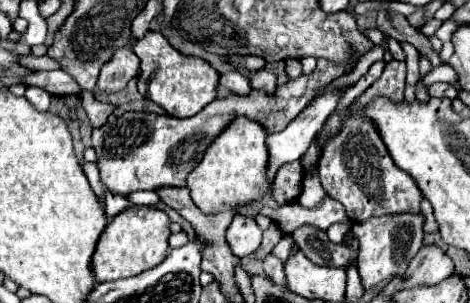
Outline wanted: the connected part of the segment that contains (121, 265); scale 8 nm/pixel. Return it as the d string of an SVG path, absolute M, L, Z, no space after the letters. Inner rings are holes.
M129 206L121 214L117 214L97 242L97 250L93 254L93 270L99 282L119 280L127 276L135 276L147 268L159 264L169 250L169 236L171 236L171 220L167 212L157 210L153 206Z

